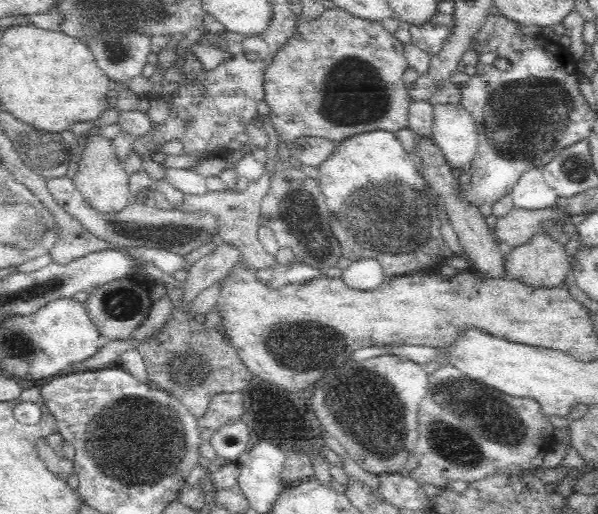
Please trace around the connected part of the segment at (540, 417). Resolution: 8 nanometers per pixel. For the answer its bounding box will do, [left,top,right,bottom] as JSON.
[409,364,556,488]

